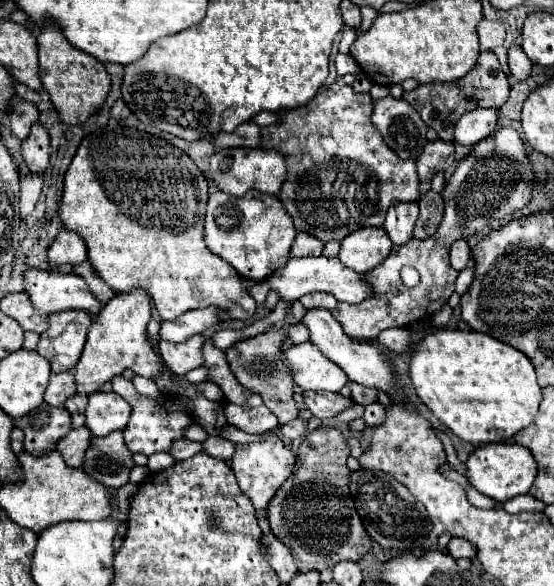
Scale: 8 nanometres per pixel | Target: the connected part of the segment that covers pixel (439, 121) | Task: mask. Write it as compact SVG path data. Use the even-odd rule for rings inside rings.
M480 52L476 66L458 82L430 82L420 84L412 92L404 92L404 100L414 106L414 110L422 116L426 126L434 128L442 140L454 138L456 122L462 114L474 110L474 108L500 108L508 100L510 84L506 74L500 68L500 62L494 52Z

